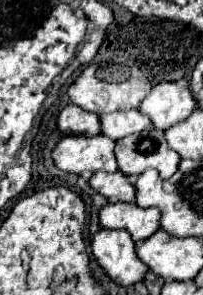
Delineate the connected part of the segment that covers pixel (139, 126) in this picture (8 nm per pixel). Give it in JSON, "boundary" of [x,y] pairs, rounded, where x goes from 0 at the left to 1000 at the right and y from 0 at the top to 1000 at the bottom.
{"boundary":[[[635,369],[635,376],[567,376],[537,390],[498,390],[498,458],[576,458],[576,464],[537,464],[537,471],[596,471],[626,458],[655,458],[675,444],[704,444],[714,431],[734,431],[744,410],[724,390],[704,390],[675,369]]]}

